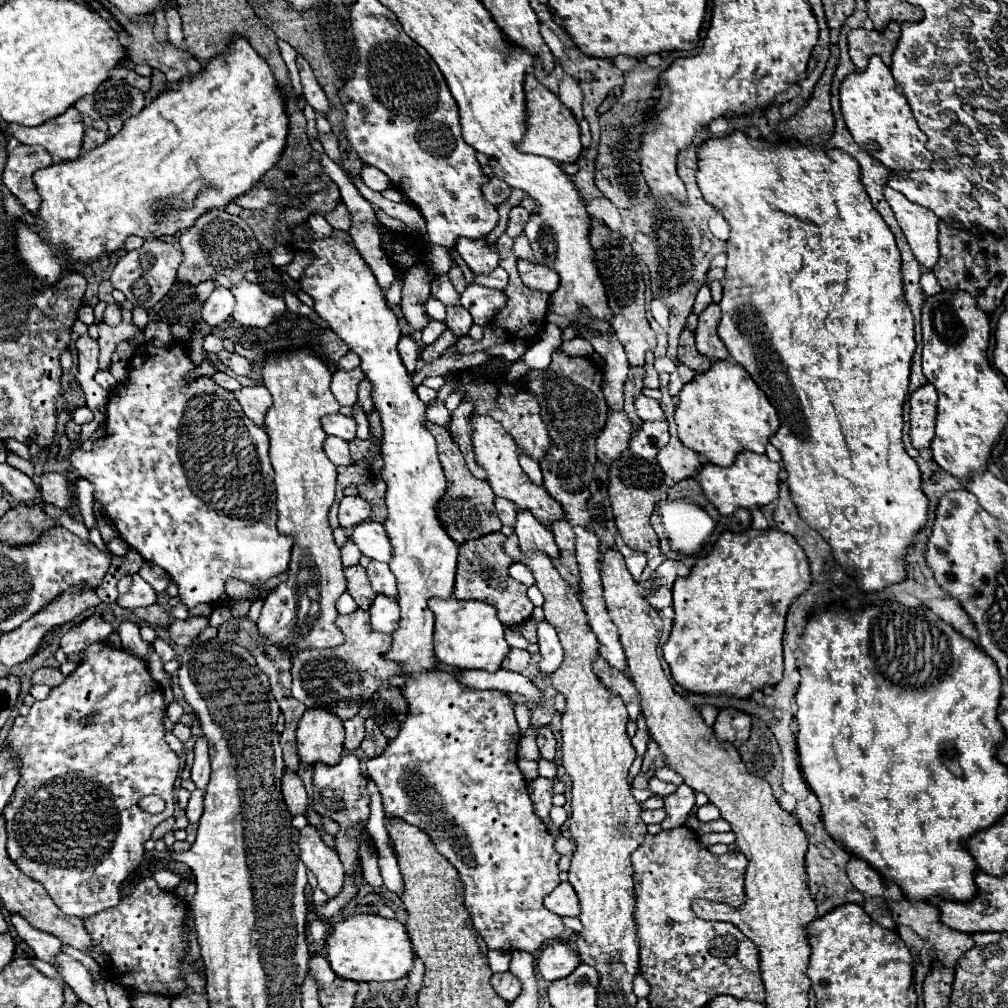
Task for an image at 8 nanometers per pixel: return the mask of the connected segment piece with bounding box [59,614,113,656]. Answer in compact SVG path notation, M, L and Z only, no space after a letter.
M93 614L83 622L79 622L77 626L73 626L67 634L63 634L59 648L69 656L75 652L81 652L81 648L85 648L91 642L105 640L111 632L113 632L111 624L105 622L101 614Z

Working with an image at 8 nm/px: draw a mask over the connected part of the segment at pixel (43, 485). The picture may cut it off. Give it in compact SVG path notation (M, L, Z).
M43 474L39 480L41 498L47 504L55 504L59 508L71 506L71 484L63 474Z

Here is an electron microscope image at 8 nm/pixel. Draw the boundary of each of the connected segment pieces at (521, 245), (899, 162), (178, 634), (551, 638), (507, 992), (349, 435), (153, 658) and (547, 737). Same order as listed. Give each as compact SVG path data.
M525 234L517 236L517 240L515 240L515 244L513 244L513 250L517 252L517 256L519 256L519 258L527 258L527 260L535 262L535 258L533 258L533 254L531 254L531 246L529 246L529 240L525 238Z
M873 56L865 70L851 72L841 82L841 112L845 124L861 148L865 148L875 160L891 170L929 170L933 156L927 150L927 136L915 122L909 102L901 96L897 80L893 80L891 68L883 64L879 56Z
M189 616L185 620L173 620L169 626L169 636L175 644L189 646L205 628L209 620L205 616Z
M541 620L539 626L537 626L537 636L539 636L539 648L541 648L541 662L539 662L539 668L545 672L545 674L551 674L557 670L557 666L561 664L563 660L563 648L559 644L559 638L557 638L557 632L555 628L547 622L547 620Z
M501 972L501 974L493 974L491 976L491 986L495 988L495 992L507 1000L513 1002L519 994L521 994L521 982L511 974L511 972Z
M343 414L325 416L321 420L321 426L325 428L325 432L329 436L339 436L339 438L343 438L347 442L355 438L355 430L357 430L357 422L351 416L343 416Z
M151 646L151 652L149 652L149 656L147 656L147 668L149 668L153 680L157 680L159 684L163 684L165 690L171 690L171 688L173 688L173 678L165 672L163 660L161 660L159 654L153 650L153 646Z
M539 726L539 728L537 728L537 746L539 746L541 758L555 760L557 742L555 742L555 736L553 736L553 732L551 732L549 726Z

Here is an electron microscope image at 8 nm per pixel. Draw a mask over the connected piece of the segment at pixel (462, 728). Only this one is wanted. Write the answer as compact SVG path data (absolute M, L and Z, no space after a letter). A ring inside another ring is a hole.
M303 226L295 228L293 246L297 250L311 250L317 256L315 262L305 268L301 276L301 288L315 300L313 310L319 314L319 318L323 318L329 328L349 346L349 350L361 358L361 370L373 386L371 398L383 424L383 466L379 470L379 476L387 484L385 504L389 514L385 520L385 530L393 544L393 558L389 562L389 568L399 584L397 602L401 608L399 626L391 634L393 646L385 654L385 658L401 662L405 668L403 672L409 676L405 686L401 686L401 692L409 702L409 716L401 726L397 738L387 744L385 752L367 762L367 774L379 786L385 814L399 816L405 822L423 828L427 834L431 834L437 850L449 862L453 862L465 888L465 906L473 918L475 930L483 936L487 946L491 950L523 950L535 954L549 940L557 940L565 930L563 920L543 906L543 898L559 886L559 854L553 848L553 836L533 810L531 798L527 794L527 782L517 766L517 744L521 732L517 728L513 712L515 704L503 692L471 690L459 684L449 672L435 670L437 660L433 656L433 612L429 610L427 600L433 596L451 596L459 546L455 540L449 538L437 516L437 504L441 500L441 494L445 494L447 480L437 456L435 438L425 426L427 406L419 400L413 380L401 364L397 352L397 342L401 336L397 316L387 306L383 290L379 288L373 272L359 256L355 246L349 246L331 236L309 242ZM449 834L465 836L469 850L459 850L459 846L455 844L455 836L451 838Z

